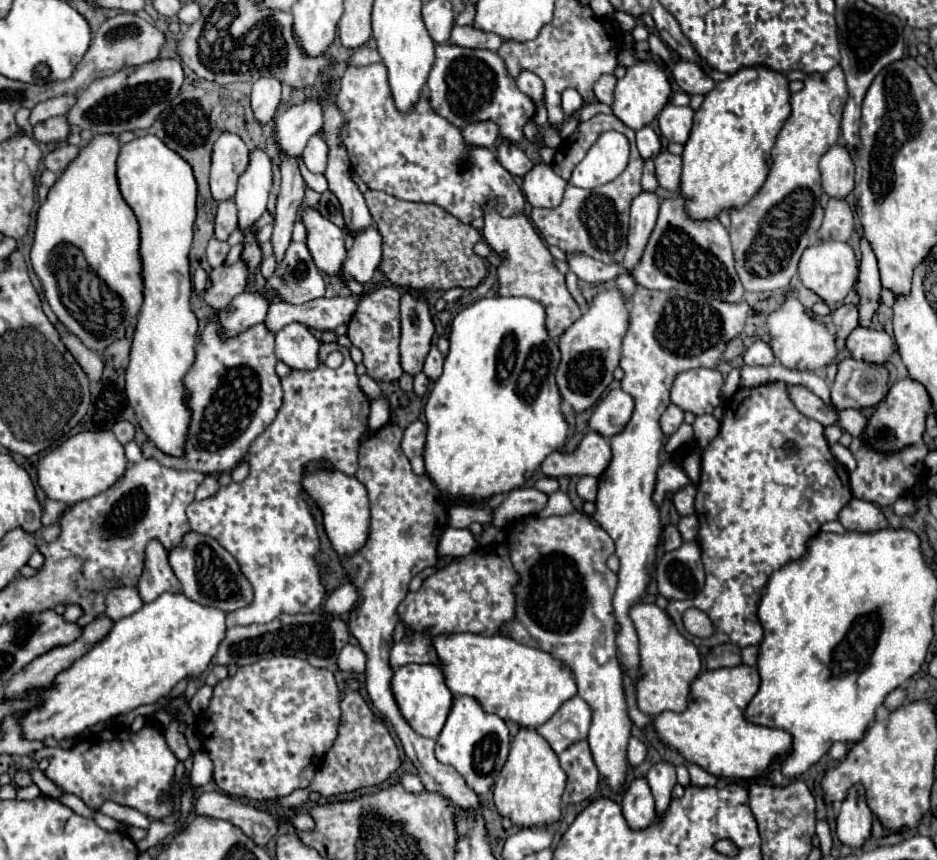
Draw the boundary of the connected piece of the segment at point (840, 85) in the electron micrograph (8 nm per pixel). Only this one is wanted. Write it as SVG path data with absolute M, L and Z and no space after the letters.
M839 66L831 68L825 74L809 74L803 80L803 90L791 94L791 116L783 124L775 148L771 152L773 156L773 166L769 170L769 176L759 190L759 194L741 210L731 210L731 244L735 252L735 270L749 292L761 292L761 290L777 290L785 288L791 278L797 272L797 264L801 260L801 254L805 248L813 246L819 242L817 230L823 220L823 210L821 210L821 176L819 176L819 160L841 138L841 112L847 102L847 82L845 74Z

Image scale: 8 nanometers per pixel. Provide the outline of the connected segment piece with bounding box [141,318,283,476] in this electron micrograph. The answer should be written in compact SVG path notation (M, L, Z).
M211 318L209 324L205 326L197 346L195 346L195 362L185 374L185 404L189 406L191 412L191 422L189 422L189 434L185 438L183 454L181 456L169 456L159 452L151 442L141 444L141 452L145 458L155 458L163 466L169 468L179 468L179 470L195 470L201 474L225 474L231 472L237 464L243 462L245 454L249 452L251 442L263 434L263 430L273 422L281 408L283 400L283 390L281 390L281 380L275 374L275 334L269 334L269 328L265 324L257 324L245 332L241 332L235 338L223 340L219 334L219 326Z

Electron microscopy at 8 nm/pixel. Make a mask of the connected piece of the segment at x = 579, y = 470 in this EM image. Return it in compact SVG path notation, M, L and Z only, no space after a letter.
M589 432L583 436L579 446L573 452L551 452L543 464L541 472L551 478L561 476L593 476L599 478L605 472L605 466L609 466L611 448L609 440L605 440L597 432Z

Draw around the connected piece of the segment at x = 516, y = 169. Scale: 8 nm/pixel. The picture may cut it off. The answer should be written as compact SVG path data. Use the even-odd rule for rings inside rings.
M501 142L497 146L497 158L503 164L503 168L513 176L521 176L523 178L533 168L533 162L523 154L523 150L519 150L511 142Z

